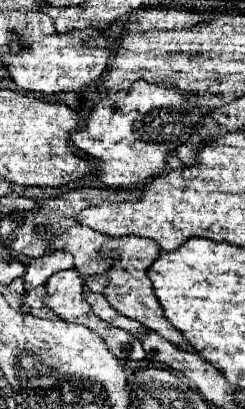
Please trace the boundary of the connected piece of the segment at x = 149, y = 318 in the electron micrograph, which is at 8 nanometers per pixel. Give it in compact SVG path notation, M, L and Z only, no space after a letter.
M127 236L127 238L111 238L107 242L107 246L103 246L105 254L113 254L115 258L119 258L119 262L107 272L111 284L105 288L105 296L111 302L111 306L121 312L123 316L129 316L137 322L141 322L145 328L161 334L163 338L175 342L175 346L179 346L181 350L191 350L191 346L187 346L187 340L183 338L183 334L179 334L179 330L175 330L175 326L171 326L171 322L167 322L163 308L159 306L159 300L155 298L151 280L147 276L147 270L151 268L151 264L155 262L155 258L159 258L161 250L157 242L151 242L149 238L139 238L139 236Z

